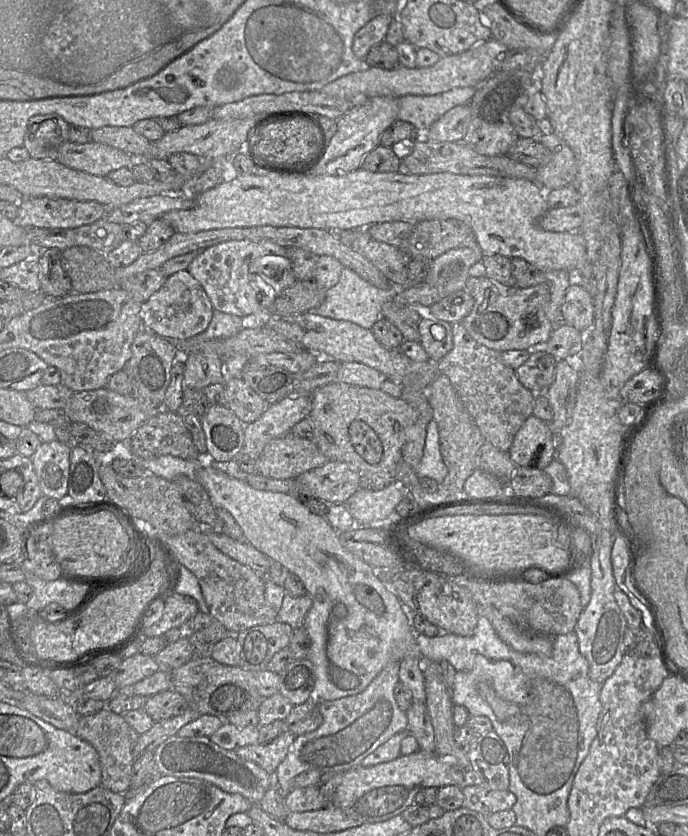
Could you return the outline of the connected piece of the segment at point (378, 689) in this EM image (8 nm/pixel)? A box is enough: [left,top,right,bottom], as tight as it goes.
[275,662,408,795]

